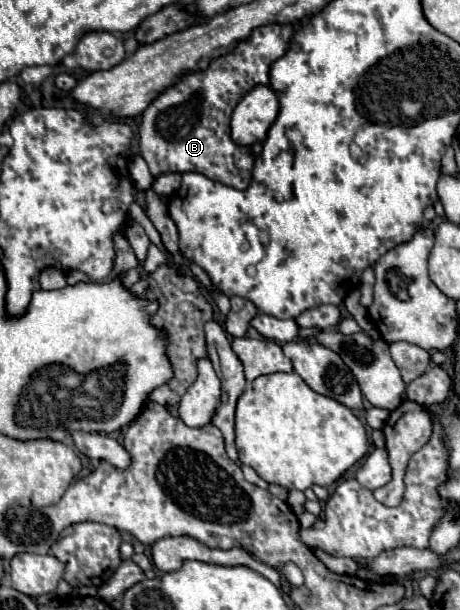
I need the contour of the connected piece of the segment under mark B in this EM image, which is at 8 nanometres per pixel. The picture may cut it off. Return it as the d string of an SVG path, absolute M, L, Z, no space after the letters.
M267 24L267 26L255 28L249 40L241 42L233 52L211 60L211 64L205 72L191 72L191 74L183 76L183 80L177 86L165 90L157 100L153 100L149 104L149 108L141 114L141 126L139 126L141 156L149 164L151 174L161 176L161 174L169 174L169 172L179 172L179 174L199 172L211 180L223 182L237 190L245 190L251 182L253 156L251 156L249 148L243 148L231 140L229 120L231 120L231 114L233 114L233 108L237 106L237 102L253 86L269 84L269 66L273 64L273 60L277 60L285 54L291 36L293 36L291 24Z

